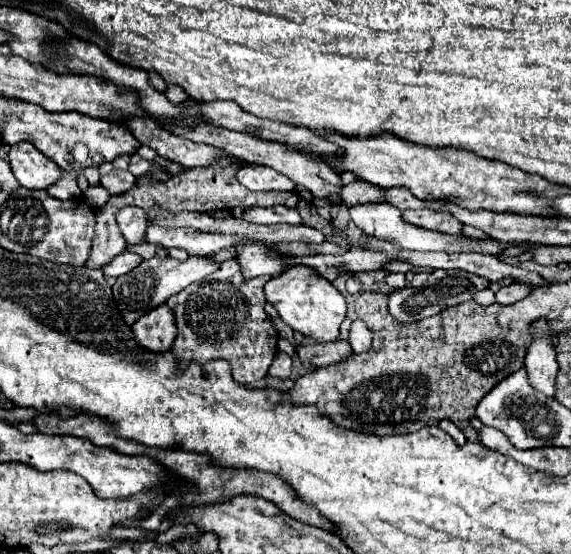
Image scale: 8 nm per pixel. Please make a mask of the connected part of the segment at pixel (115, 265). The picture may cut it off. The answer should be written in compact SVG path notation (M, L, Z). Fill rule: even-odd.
M125 250L123 254L115 256L109 264L101 266L101 270L103 270L105 276L121 276L121 274L129 272L131 268L135 268L139 262L141 262L139 256L135 256L135 254L131 254L129 250Z

